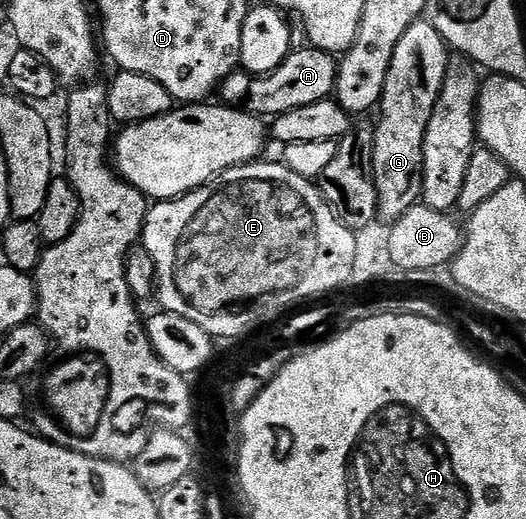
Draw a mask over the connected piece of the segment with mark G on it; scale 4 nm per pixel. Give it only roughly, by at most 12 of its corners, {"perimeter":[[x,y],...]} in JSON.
{"perimeter":[[410,25],[378,108],[376,214],[395,223],[421,198],[426,125],[448,44]]}

